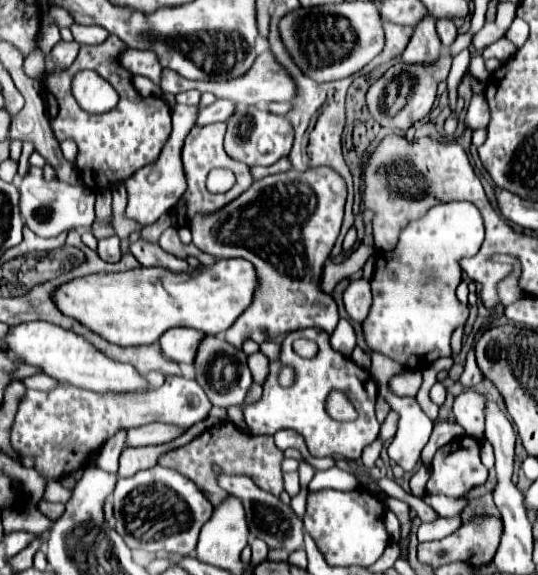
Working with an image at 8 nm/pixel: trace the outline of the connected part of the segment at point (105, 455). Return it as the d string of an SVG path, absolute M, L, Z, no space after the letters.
M121 430L119 434L115 434L115 438L109 440L109 444L99 452L99 458L95 462L97 468L117 476L117 468L119 468L119 454L123 450L123 438L125 438L125 432Z

